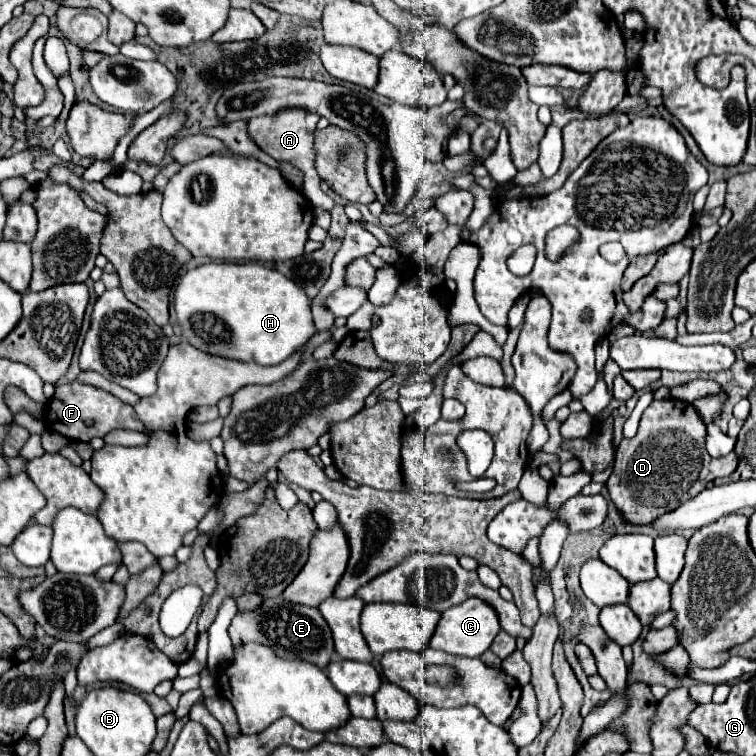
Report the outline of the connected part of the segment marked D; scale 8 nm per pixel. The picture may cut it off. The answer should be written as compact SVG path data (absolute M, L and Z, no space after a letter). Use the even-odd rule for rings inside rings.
M665 398L655 400L641 416L639 430L631 440L621 440L615 452L615 468L613 474L607 480L607 490L613 500L613 504L623 512L625 520L631 524L647 524L657 520L659 516L673 512L683 502L691 500L699 492L707 488L709 482L713 482L717 476L731 476L739 464L739 458L735 452L727 454L725 458L711 458L705 450L705 422L697 414L695 406L683 400Z

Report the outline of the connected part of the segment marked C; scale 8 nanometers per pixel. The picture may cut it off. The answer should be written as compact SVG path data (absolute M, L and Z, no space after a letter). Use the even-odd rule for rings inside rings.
M469 598L463 604L451 606L449 610L445 610L441 614L437 630L435 630L433 638L429 640L429 648L443 650L443 652L455 654L455 656L479 658L491 646L491 642L499 630L501 630L501 626L499 626L499 618L497 618L495 610L489 608L487 602L483 602L479 598Z

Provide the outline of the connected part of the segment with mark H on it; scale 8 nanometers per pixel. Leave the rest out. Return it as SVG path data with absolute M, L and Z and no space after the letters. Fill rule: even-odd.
M207 262L187 270L173 294L185 340L209 354L273 366L313 336L311 300L281 272L257 262Z

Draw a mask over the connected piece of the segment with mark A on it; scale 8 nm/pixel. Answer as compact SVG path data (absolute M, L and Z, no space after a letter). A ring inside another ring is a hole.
M283 108L279 110L275 116L259 116L259 118L251 118L247 122L247 132L249 138L263 150L267 152L271 158L275 158L277 162L287 162L291 166L295 166L297 170L303 172L305 176L305 196L311 200L313 206L321 206L325 210L333 210L335 202L321 192L319 188L319 174L315 172L315 146L313 146L313 132L315 126L319 122L319 114L309 112L305 108Z

